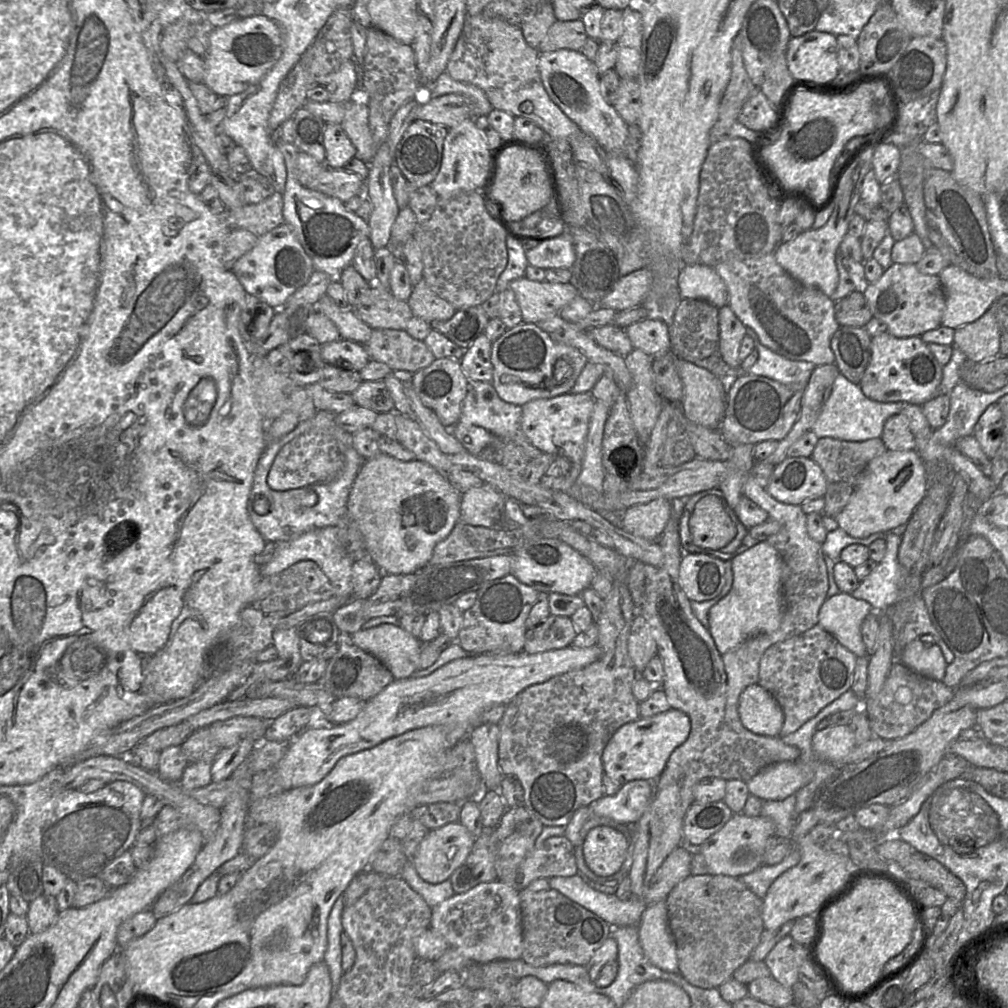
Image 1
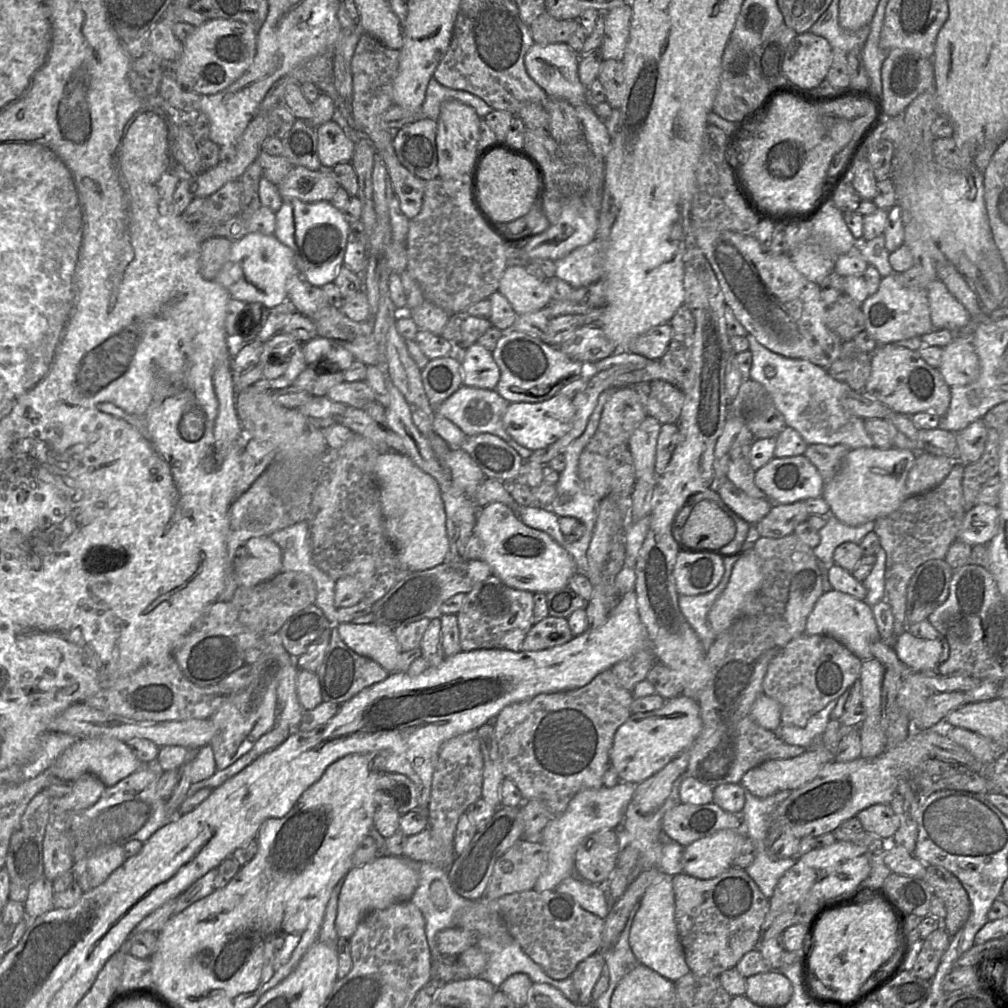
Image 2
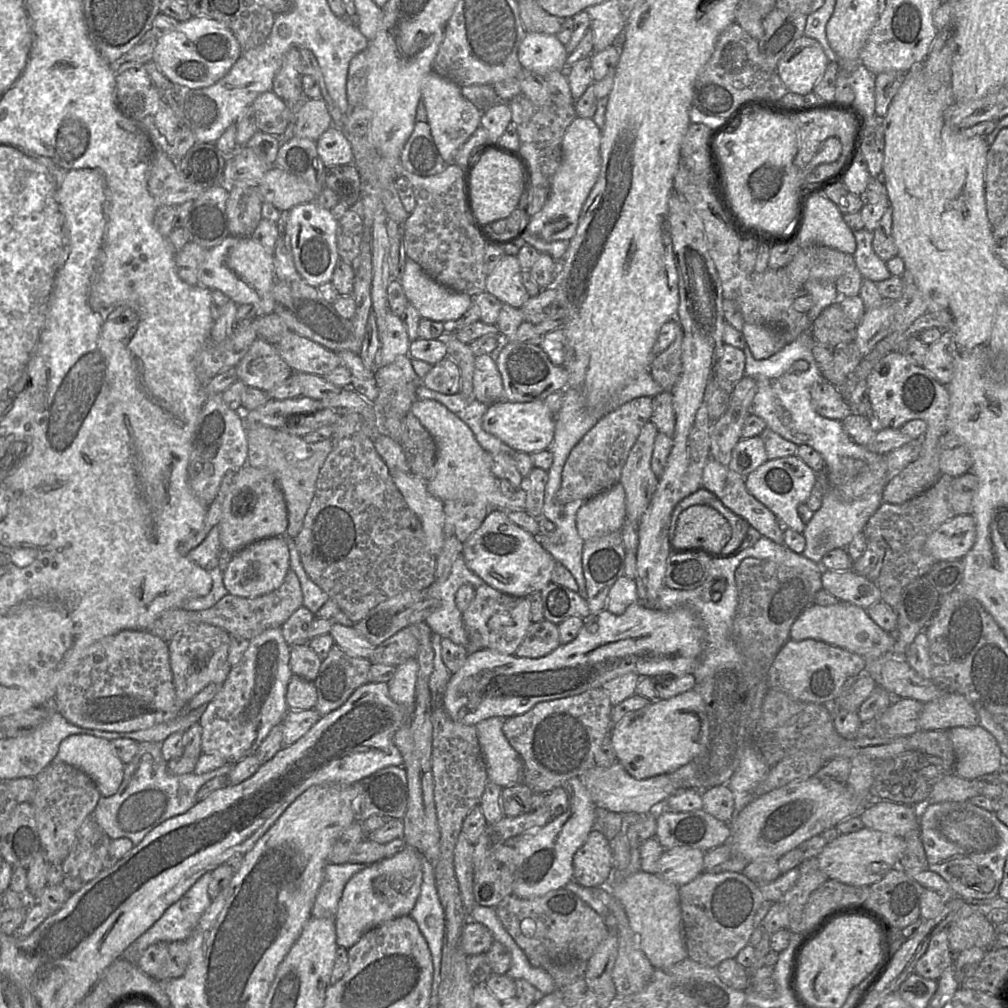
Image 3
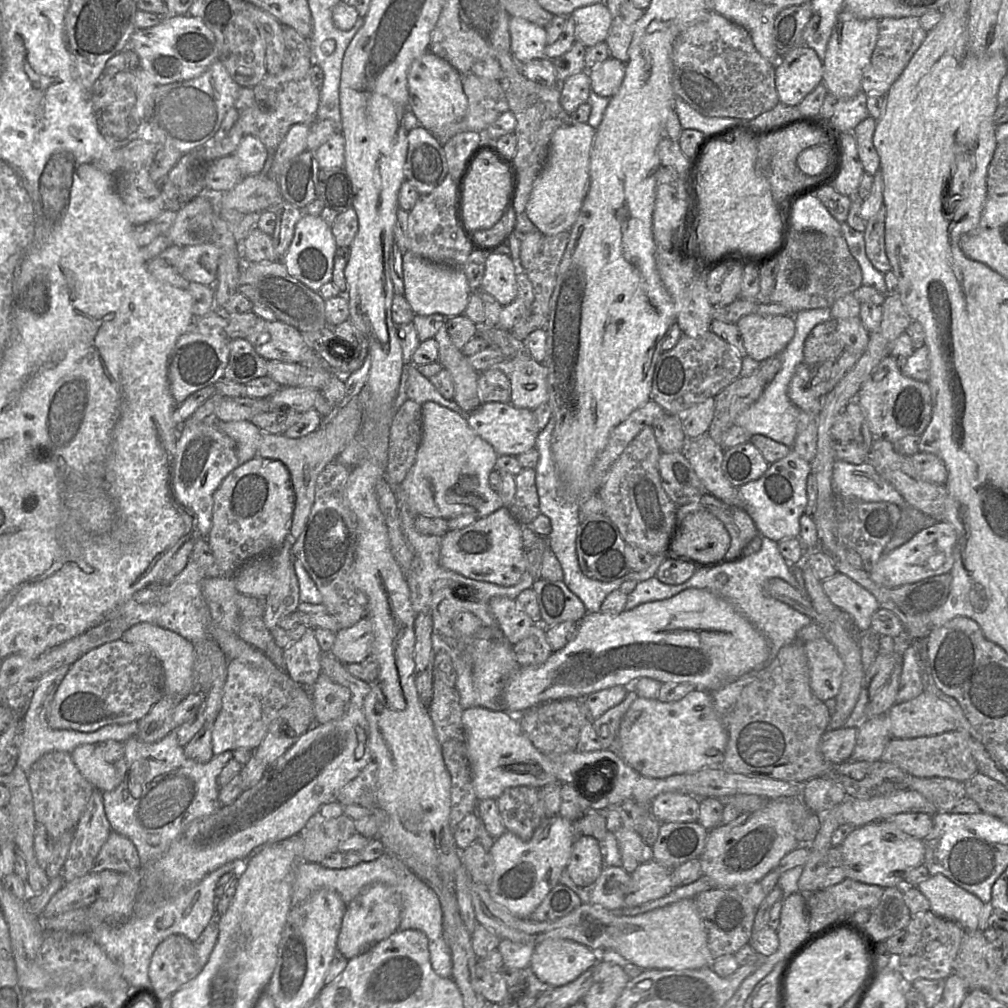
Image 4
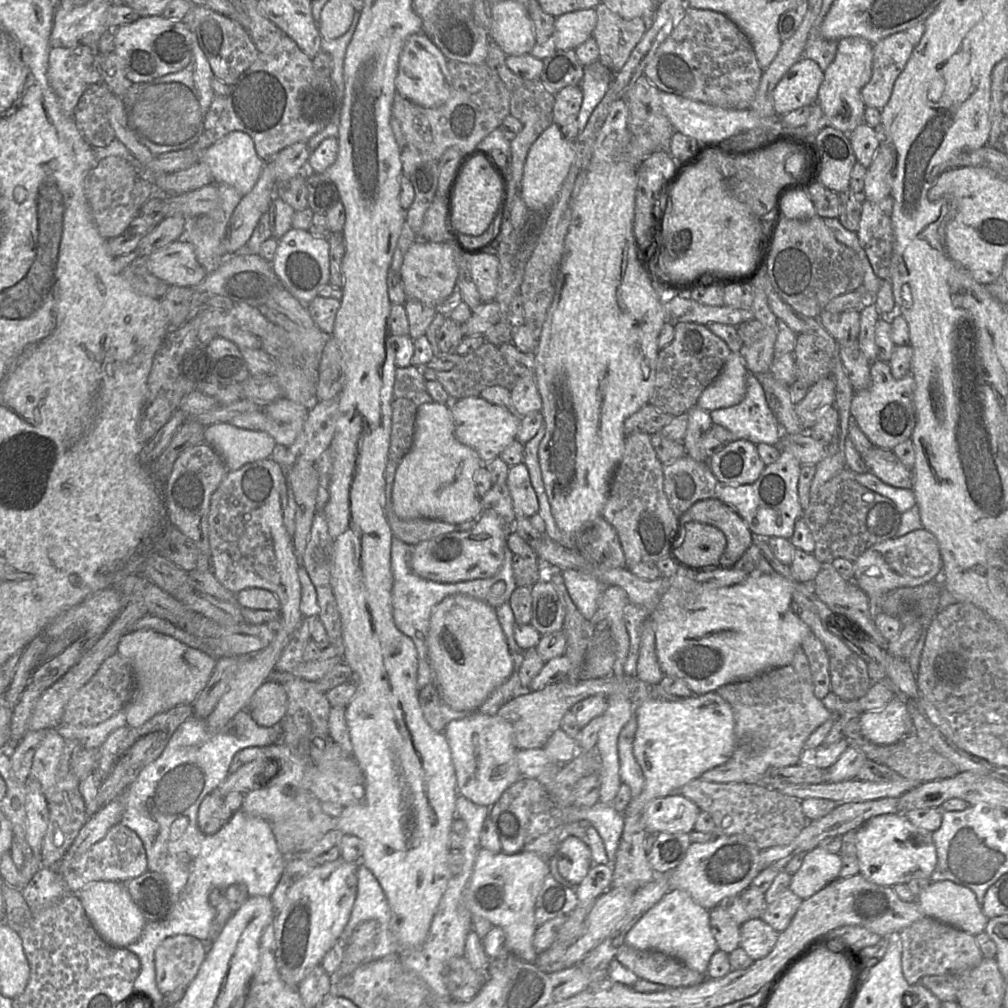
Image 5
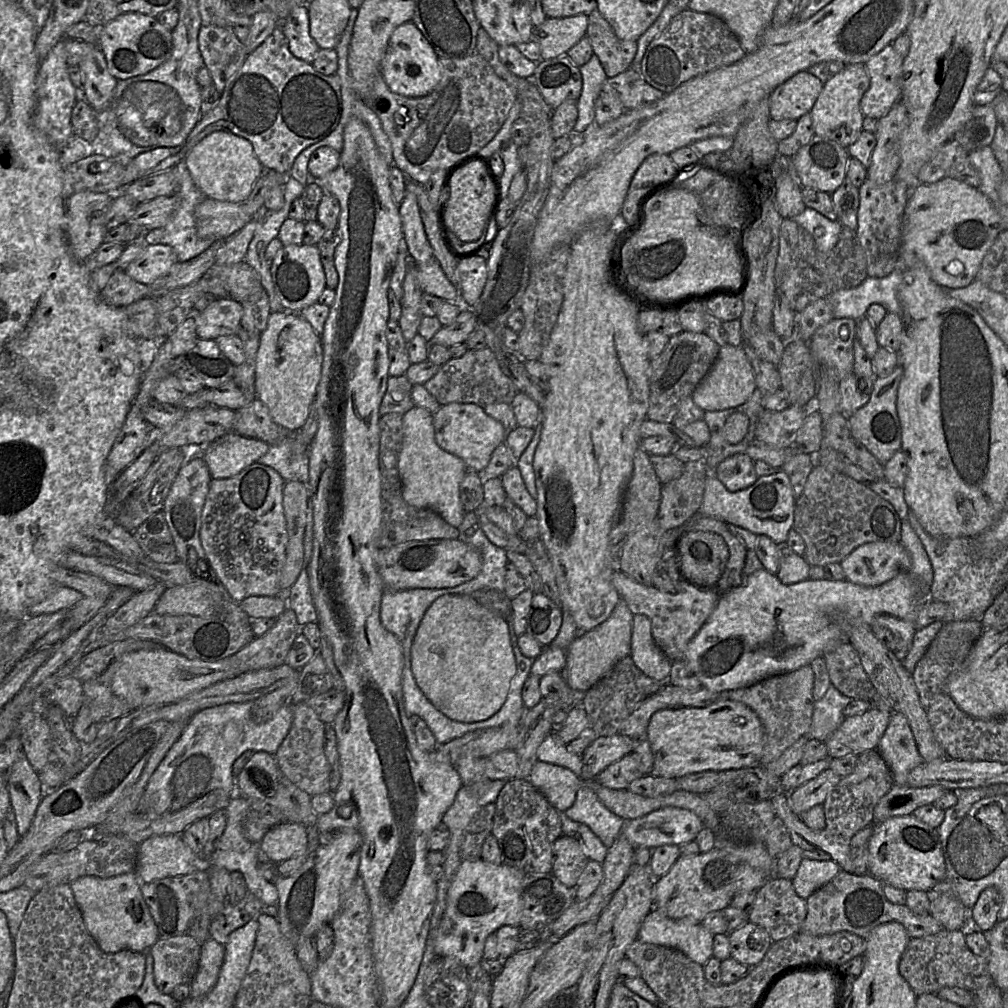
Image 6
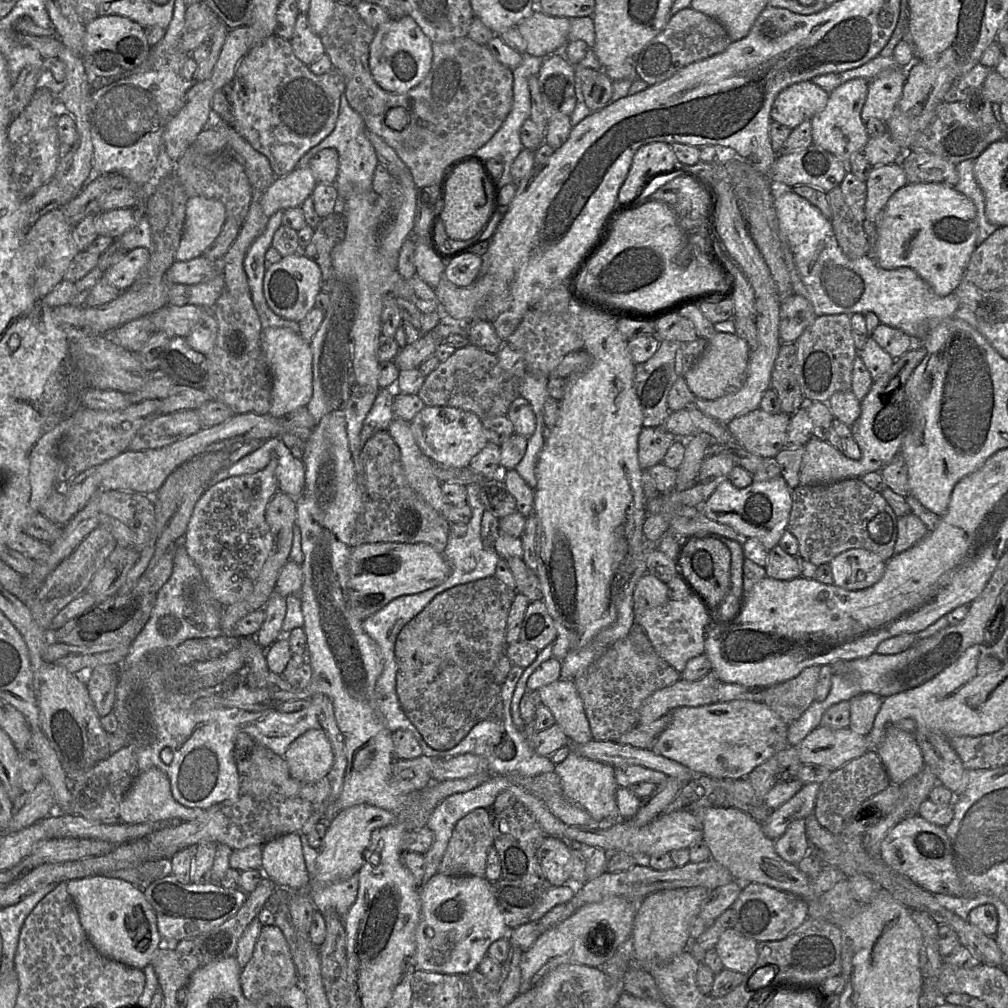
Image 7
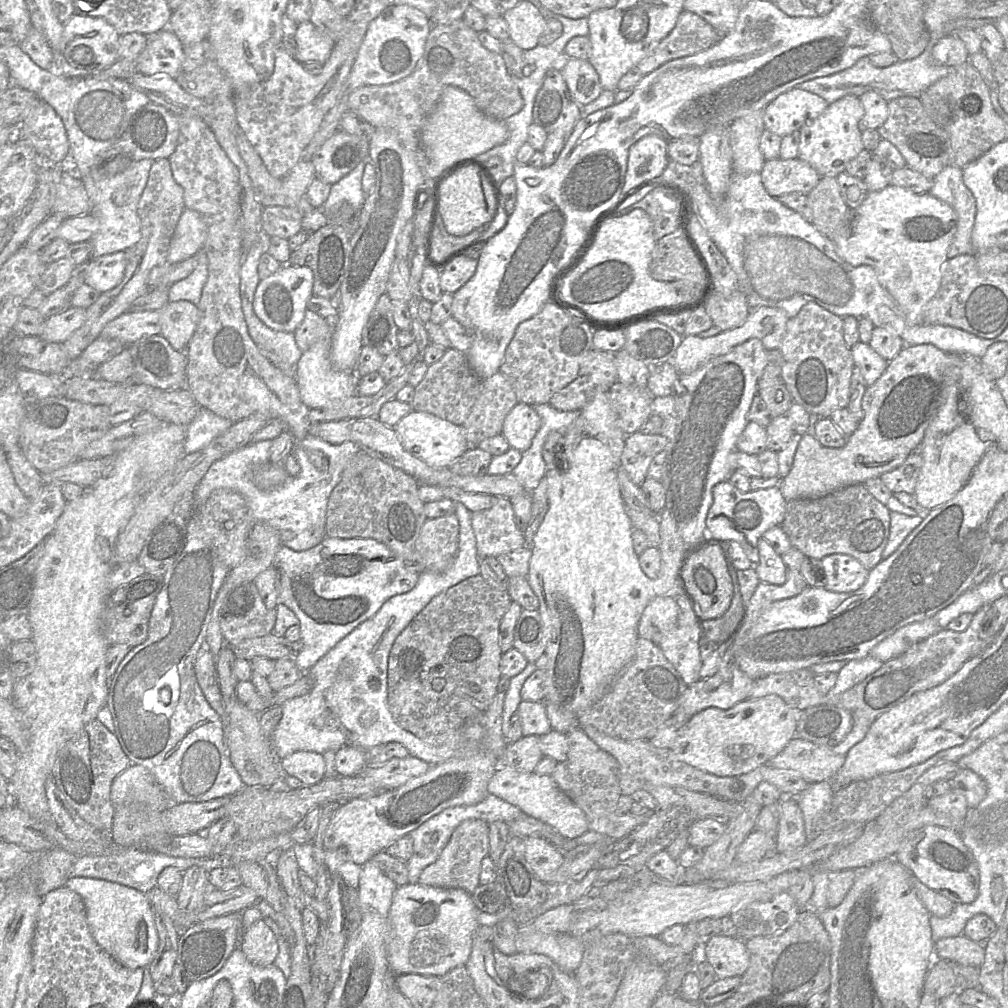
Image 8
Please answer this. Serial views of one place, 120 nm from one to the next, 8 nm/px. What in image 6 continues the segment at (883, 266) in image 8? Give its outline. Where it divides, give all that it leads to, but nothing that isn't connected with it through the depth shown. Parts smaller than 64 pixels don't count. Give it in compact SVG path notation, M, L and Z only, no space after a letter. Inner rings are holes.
M954 178L920 183L904 208L899 267L923 264L943 288L965 287L975 280L985 254L1002 231L997 209L977 187Z

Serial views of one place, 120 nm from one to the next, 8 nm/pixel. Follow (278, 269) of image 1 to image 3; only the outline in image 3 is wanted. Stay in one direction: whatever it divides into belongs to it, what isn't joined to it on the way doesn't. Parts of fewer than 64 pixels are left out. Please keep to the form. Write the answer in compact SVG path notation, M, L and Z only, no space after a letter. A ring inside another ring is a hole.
M228 236L220 245L209 249L198 270L199 285L223 292L238 306L254 305L259 315L274 312L272 287L275 280L274 256L252 237Z

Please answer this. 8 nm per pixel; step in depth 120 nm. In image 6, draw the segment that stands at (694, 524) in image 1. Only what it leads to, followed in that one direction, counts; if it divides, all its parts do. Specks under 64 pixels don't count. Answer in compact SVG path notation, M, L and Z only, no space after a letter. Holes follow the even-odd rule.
M687 530L680 551L686 579L716 592L729 559L725 540L714 532Z

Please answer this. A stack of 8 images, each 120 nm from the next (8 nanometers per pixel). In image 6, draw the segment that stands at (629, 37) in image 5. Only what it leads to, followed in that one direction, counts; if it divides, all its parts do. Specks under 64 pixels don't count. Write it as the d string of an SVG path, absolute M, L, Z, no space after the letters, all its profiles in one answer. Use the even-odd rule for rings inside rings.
M597 9L588 15L586 37L607 78L630 68L636 54L637 41L619 39Z

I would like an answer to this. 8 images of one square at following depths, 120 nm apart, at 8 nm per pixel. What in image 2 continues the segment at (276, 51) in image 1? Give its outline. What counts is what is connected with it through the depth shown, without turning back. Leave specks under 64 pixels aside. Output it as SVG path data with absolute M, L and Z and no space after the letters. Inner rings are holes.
M208 19L182 42L183 51L171 65L167 65L174 73L177 82L185 89L200 95L216 94L235 82L250 66L256 54L258 32L248 25L226 19Z

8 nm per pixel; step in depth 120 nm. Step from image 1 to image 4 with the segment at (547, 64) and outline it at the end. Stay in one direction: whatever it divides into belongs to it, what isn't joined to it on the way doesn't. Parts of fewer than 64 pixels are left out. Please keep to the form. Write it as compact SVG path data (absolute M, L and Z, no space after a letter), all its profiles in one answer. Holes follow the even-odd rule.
M521 17L509 19L510 49L522 63L545 57L546 31Z

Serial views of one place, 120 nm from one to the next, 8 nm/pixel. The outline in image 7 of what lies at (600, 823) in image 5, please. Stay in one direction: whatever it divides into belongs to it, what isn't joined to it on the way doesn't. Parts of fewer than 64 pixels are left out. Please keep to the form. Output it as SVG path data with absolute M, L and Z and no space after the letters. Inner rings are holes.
M572 751L563 762L555 765L555 773L562 779L563 795L567 801L586 810L596 823L620 819L615 797L616 783L613 766L587 759Z

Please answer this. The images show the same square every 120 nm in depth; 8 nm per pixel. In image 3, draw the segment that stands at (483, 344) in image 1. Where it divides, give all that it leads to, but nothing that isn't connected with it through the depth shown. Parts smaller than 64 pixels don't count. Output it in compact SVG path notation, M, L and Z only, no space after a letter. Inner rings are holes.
M490 355L475 357L473 394L476 400L491 405L503 400L503 381L495 360Z

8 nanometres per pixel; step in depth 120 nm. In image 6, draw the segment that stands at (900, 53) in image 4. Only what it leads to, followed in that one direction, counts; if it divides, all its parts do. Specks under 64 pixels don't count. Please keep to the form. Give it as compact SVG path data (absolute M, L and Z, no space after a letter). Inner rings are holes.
M892 43L865 62L871 83L860 102L864 116L880 119L901 100L903 59Z

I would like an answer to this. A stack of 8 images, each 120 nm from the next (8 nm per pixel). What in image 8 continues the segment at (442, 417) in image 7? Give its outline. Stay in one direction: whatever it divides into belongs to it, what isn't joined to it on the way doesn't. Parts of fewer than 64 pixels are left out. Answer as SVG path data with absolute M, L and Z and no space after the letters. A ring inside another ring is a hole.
M412 410L394 426L394 429L406 451L434 468L448 467L471 448L459 425L423 411Z

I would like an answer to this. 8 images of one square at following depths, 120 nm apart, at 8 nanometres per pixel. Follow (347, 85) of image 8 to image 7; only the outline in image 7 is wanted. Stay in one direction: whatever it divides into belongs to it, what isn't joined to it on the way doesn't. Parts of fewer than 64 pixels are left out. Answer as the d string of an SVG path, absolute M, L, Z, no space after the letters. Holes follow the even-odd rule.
M409 15L391 18L376 30L370 44L369 67L376 83L388 92L405 93L423 81L432 63L432 41Z

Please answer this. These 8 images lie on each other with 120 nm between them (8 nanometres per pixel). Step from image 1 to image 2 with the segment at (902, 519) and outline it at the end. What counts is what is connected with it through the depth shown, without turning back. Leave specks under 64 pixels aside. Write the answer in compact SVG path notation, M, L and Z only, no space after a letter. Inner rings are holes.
M895 446L850 450L837 474L824 484L822 497L830 507L830 514L848 526L859 526L895 511L908 498L906 479L916 455Z

